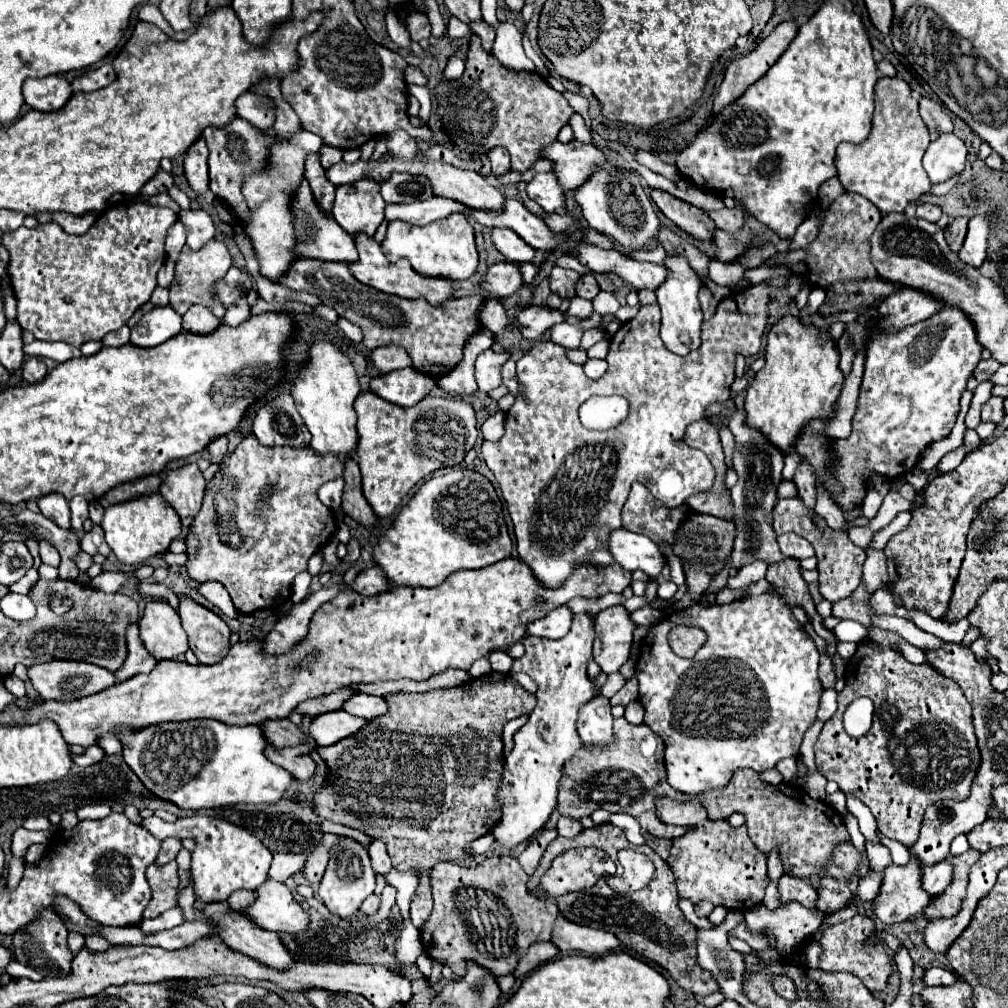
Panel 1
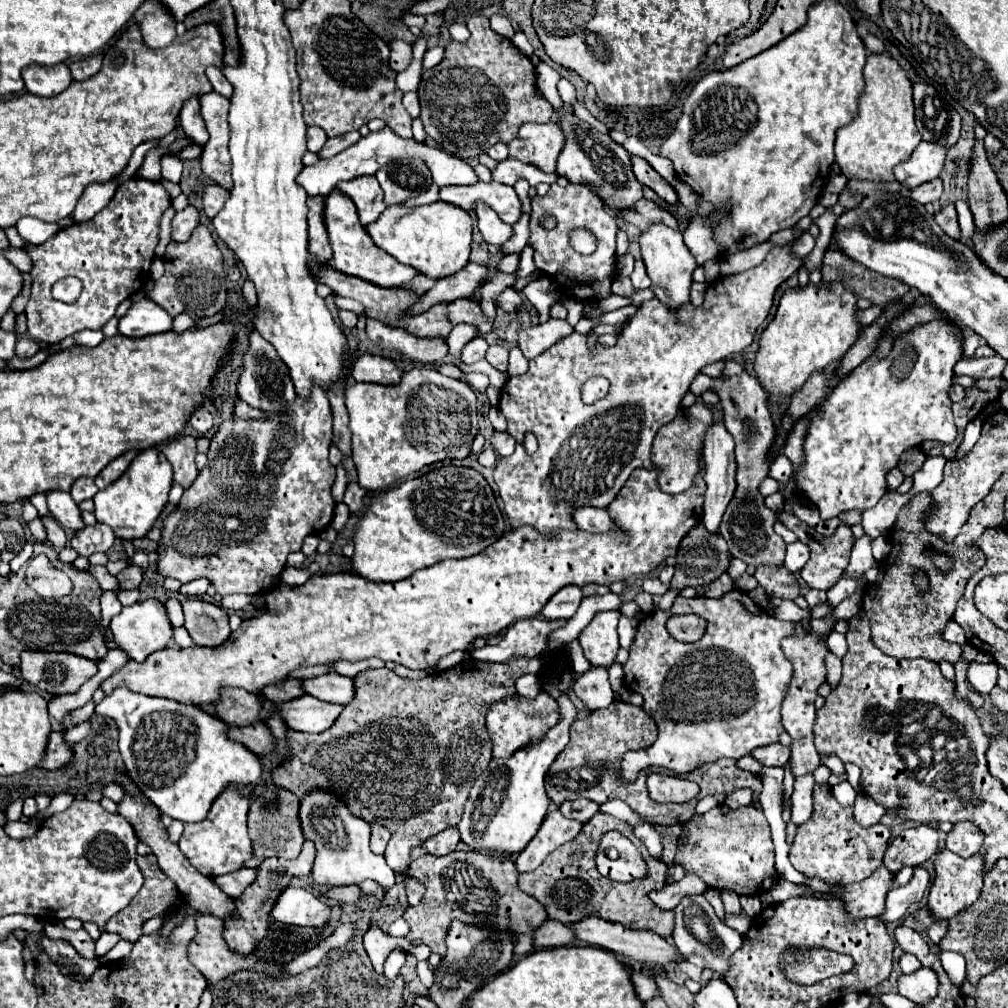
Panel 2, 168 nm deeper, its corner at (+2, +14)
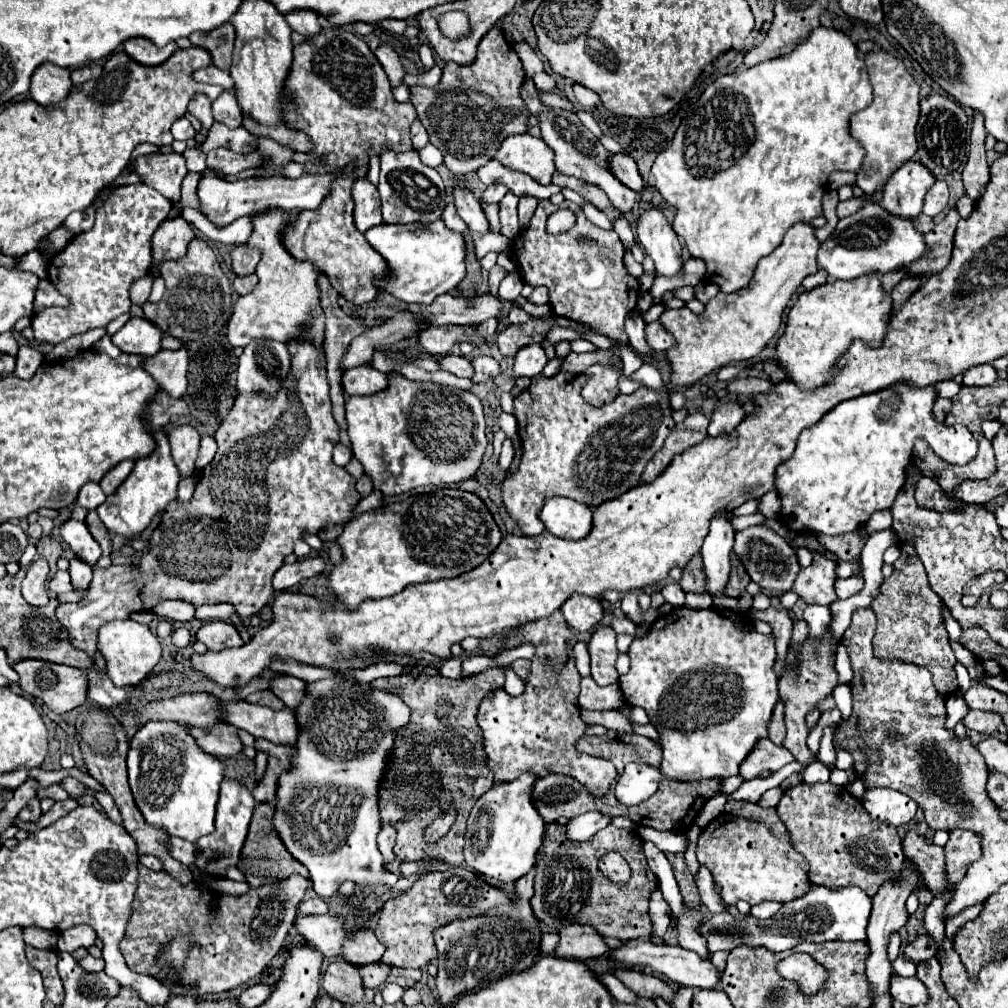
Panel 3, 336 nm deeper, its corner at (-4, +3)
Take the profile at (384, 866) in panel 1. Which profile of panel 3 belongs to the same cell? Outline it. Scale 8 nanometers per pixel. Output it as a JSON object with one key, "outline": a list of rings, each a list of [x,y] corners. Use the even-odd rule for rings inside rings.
{"outline":[[[383,824],[381,826],[381,832],[379,832],[379,836],[377,836],[377,844],[379,844],[379,850],[381,850],[381,854],[383,854],[383,858],[387,860],[387,862],[391,862],[393,858],[395,858],[395,854],[393,854],[393,844],[395,844],[395,828],[391,826],[391,824]]]}

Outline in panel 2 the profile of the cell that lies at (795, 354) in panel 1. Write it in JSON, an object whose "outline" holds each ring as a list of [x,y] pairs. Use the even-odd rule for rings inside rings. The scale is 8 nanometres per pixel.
{"outline":[[[823,285],[787,289],[779,301],[777,313],[761,333],[759,351],[755,357],[755,377],[771,395],[773,403],[791,397],[813,373],[821,373],[831,363],[837,363],[857,339],[861,325],[855,319],[857,297],[843,285],[825,289]]]}

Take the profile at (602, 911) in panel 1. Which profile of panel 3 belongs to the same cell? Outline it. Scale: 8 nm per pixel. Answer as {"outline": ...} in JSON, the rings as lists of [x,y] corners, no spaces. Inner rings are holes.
{"outline":[[[549,824],[545,828],[543,848],[539,848],[539,856],[535,856],[535,870],[535,894],[531,906],[543,924],[557,930],[569,924],[589,924],[601,936],[613,936],[619,940],[651,936],[647,900],[659,882],[647,866],[643,840],[633,830],[621,830],[609,824],[591,836],[591,840],[575,842],[567,840],[565,826]],[[607,852],[619,852],[627,860],[631,868],[631,880],[627,884],[615,884],[599,872],[599,858]]]}

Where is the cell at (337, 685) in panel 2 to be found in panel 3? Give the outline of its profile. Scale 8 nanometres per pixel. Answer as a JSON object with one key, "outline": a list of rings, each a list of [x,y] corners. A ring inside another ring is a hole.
{"outline":[[[273,676],[269,690],[275,692],[275,696],[279,696],[279,700],[283,700],[285,706],[295,708],[303,694],[305,694],[305,682],[293,676]]]}

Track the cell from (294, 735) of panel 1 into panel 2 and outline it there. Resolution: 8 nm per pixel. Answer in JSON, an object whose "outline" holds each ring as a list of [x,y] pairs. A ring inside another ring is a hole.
{"outline":[[[225,689],[225,691],[221,691],[221,701],[215,703],[213,709],[215,709],[215,715],[219,719],[223,719],[225,723],[229,723],[229,725],[243,727],[243,725],[251,725],[253,721],[261,721],[261,717],[259,717],[261,715],[259,697],[249,693],[249,691],[243,691],[243,689]]]}

